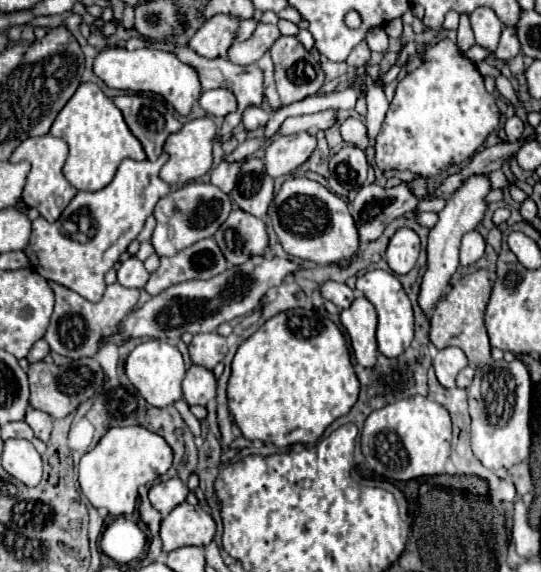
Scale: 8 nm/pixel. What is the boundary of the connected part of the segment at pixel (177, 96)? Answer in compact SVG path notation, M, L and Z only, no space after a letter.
M108 48L96 56L94 74L100 80L104 80L110 88L162 94L182 116L190 114L192 106L198 102L198 96L202 94L198 72L194 72L194 68L190 68L188 64L182 64L176 52L166 52L166 50L140 48L130 52L126 48Z

